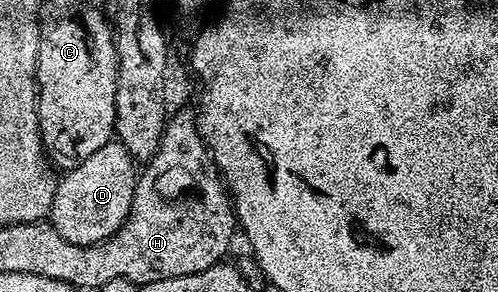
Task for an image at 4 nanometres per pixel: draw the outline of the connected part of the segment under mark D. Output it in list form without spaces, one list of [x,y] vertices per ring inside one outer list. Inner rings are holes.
[[[113,141],[61,175],[64,176],[59,176],[50,212],[52,227],[58,229],[66,241],[83,247],[109,239],[126,221],[134,201],[138,167],[132,154],[121,143]]]

